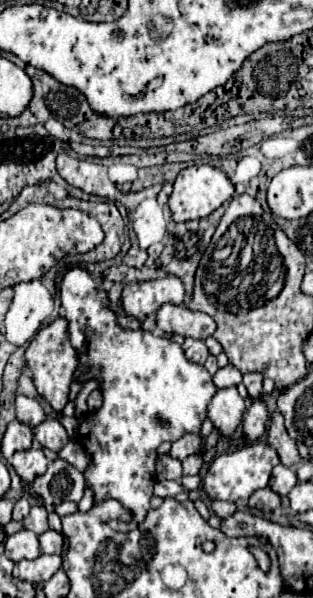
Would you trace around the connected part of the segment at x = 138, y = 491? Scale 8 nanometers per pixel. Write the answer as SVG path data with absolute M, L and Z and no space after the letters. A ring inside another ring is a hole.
M72 268L60 282L60 300L64 318L70 320L70 342L80 356L78 378L98 376L104 396L100 410L86 418L82 446L92 458L84 470L86 486L92 488L96 504L114 498L134 512L130 524L108 522L116 532L130 532L138 528L150 510L156 448L188 432L200 434L208 402L218 388L212 384L210 372L202 364L188 362L182 346L174 340L162 338L156 332L120 328L114 312L108 310L106 294L96 290L100 280L82 268ZM80 372L90 374L82 376Z

